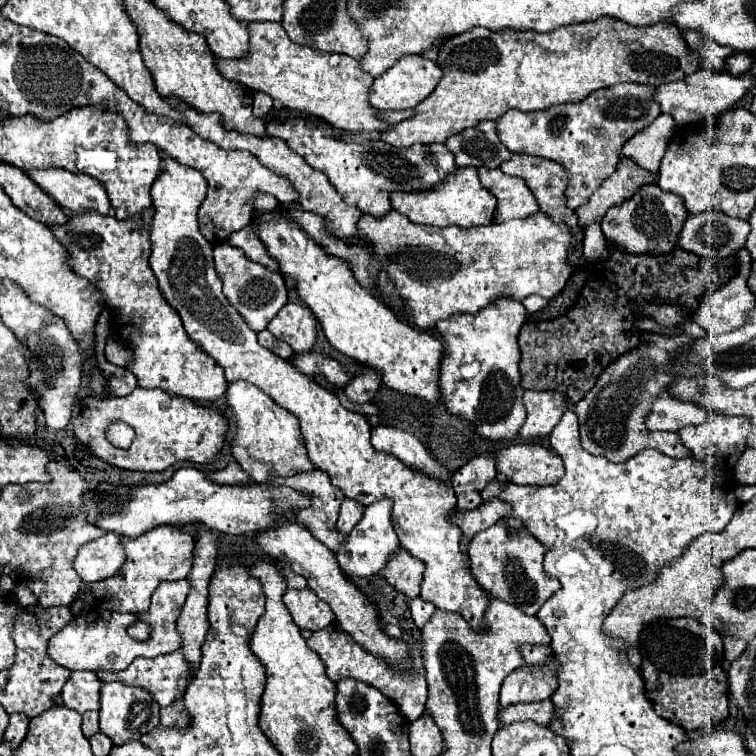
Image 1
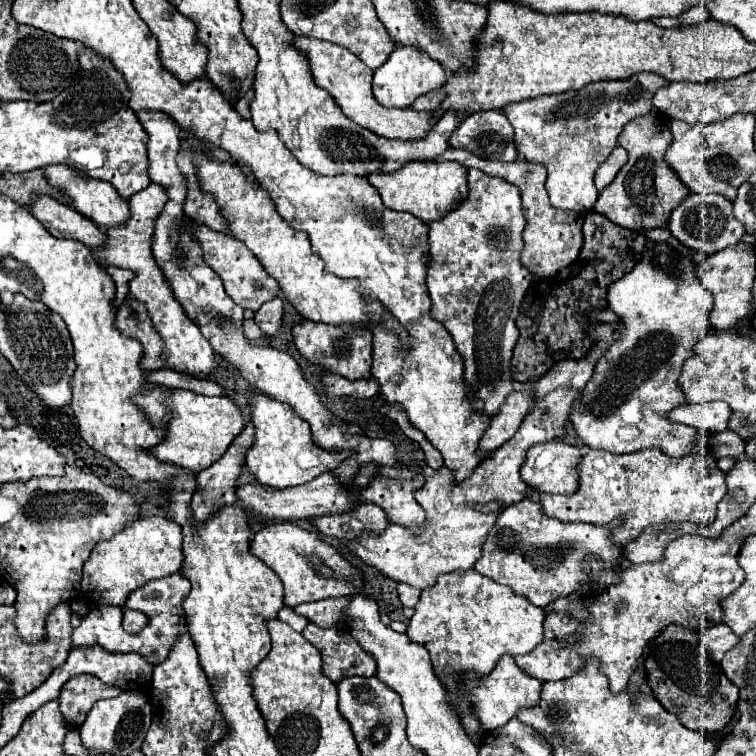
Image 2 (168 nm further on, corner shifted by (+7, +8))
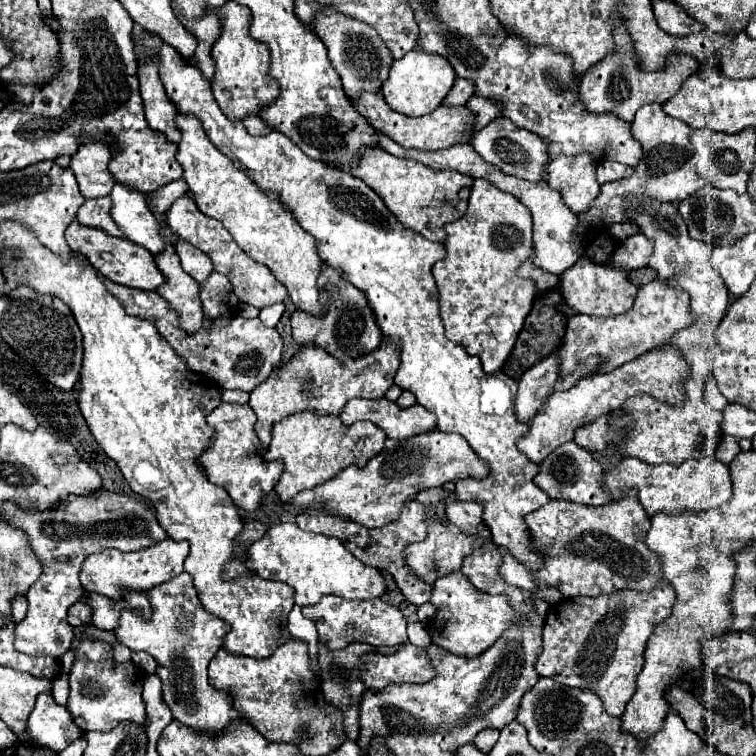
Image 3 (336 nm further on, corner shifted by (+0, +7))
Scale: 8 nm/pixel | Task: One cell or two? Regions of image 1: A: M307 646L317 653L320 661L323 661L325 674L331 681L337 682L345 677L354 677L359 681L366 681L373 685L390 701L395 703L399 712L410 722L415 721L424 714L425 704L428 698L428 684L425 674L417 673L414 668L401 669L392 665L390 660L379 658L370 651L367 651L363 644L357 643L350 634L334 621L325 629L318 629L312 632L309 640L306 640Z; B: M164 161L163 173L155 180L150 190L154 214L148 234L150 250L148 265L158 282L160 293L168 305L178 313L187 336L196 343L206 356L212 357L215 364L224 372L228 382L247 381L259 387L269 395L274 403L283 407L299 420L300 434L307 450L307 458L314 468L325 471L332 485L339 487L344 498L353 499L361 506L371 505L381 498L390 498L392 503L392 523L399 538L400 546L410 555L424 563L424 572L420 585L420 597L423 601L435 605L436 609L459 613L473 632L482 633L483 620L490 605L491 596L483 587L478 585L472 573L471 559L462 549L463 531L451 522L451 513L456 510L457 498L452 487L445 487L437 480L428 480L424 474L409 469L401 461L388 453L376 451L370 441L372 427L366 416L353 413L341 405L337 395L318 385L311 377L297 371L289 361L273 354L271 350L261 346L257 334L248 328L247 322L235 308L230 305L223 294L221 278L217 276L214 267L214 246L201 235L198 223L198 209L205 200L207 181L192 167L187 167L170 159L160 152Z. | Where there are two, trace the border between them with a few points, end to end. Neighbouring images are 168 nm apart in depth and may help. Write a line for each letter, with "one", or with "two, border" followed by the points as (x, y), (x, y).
A: one
B: one

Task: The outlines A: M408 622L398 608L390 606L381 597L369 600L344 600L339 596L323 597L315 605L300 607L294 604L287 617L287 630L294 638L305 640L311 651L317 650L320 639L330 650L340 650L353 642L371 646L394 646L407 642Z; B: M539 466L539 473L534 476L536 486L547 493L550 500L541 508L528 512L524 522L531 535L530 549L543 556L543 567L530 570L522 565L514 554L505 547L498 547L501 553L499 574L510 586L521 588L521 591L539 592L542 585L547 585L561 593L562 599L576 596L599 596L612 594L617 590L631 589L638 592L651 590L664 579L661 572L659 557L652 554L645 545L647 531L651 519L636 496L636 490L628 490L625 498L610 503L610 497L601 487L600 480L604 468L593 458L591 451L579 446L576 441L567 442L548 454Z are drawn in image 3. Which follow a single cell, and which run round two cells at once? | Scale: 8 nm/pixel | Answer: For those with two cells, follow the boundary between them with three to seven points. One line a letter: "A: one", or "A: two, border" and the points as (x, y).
A: two, border (302, 607), (301, 612), (315, 624), (317, 635), (320, 638)
B: two, border (550, 499), (570, 499), (593, 506), (609, 502)

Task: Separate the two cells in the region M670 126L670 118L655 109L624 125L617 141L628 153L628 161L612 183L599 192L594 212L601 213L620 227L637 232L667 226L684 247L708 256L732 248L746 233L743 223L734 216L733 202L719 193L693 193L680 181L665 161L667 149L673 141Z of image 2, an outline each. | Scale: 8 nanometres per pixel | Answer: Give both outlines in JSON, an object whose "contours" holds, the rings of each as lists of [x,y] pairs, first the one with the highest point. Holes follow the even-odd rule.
{"contours":[[[[655,109],[624,125],[617,141],[628,153],[628,161],[612,183],[599,192],[593,207],[595,213],[601,213],[612,223],[637,232],[667,226],[672,211],[691,192],[665,161],[667,149],[673,141],[670,126],[670,118]]],[[[690,192],[670,214],[667,228],[684,247],[708,256],[737,245],[746,233],[743,223],[734,216],[733,202],[719,193]]]]}

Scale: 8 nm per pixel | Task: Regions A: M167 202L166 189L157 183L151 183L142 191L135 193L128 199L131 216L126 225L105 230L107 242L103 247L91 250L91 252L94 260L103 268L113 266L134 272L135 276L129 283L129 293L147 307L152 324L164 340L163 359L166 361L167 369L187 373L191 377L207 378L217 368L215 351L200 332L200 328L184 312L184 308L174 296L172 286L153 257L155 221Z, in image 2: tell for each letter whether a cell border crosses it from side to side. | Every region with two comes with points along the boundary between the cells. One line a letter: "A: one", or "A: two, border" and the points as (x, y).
A: one

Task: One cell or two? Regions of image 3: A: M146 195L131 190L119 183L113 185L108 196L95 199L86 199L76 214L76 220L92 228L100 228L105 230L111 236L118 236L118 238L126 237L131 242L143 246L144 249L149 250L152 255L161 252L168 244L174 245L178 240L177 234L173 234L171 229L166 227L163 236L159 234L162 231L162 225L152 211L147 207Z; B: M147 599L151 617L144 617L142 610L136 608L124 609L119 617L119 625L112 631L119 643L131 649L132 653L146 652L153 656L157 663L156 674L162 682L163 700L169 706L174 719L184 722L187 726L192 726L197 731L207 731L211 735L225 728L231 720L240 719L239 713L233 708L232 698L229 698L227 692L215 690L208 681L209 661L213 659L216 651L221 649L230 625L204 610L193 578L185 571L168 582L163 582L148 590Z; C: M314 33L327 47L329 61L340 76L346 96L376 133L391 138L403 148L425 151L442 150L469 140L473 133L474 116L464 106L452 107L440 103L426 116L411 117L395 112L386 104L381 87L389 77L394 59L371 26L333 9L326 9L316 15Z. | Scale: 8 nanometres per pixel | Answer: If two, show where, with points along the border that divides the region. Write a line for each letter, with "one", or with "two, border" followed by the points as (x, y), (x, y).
A: two, border (109, 196), (109, 215), (124, 236)
B: one
C: two, border (380, 93), (361, 90), (350, 99)

